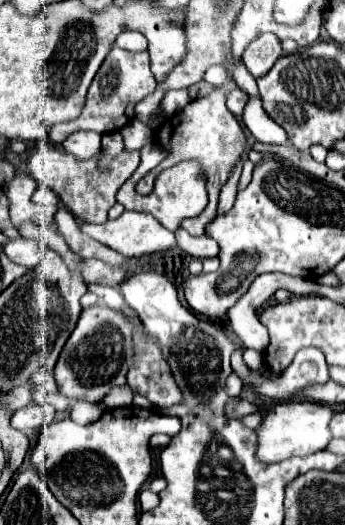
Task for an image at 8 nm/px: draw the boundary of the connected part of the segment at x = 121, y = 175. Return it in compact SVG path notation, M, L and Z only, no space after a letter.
M39 144L31 156L27 158L27 170L29 174L37 180L39 186L47 186L51 188L61 202L71 210L71 214L77 220L85 220L85 222L93 222L93 224L101 224L107 220L107 212L109 208L115 204L115 194L121 188L121 184L135 172L135 168L139 166L139 152L123 152L121 156L117 156L111 166L109 172L99 172L99 168L95 168L97 158L101 154L97 154L93 160L87 162L77 162L73 160L73 156L69 156L65 150L61 148L51 148L47 144Z

